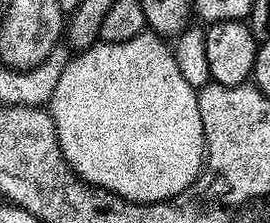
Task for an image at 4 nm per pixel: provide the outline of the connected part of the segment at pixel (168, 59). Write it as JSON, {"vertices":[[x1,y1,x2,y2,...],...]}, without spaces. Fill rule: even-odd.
{"vertices":[[143,33,132,37,132,41,119,43,103,43,101,41,93,47,79,50,70,60,70,64,60,73,60,81,56,84,56,93,52,93,48,104,50,116,54,118,58,140,62,146,64,157,70,162,70,168,88,183,95,183,97,187,108,189,120,197,132,200,133,203,165,203,172,201,184,189,188,189,198,179,204,170,204,156,206,153,206,138,200,121,200,105,198,91,188,81,184,81,180,69,176,66,176,57,171,44,157,33]]}

